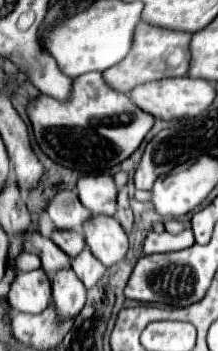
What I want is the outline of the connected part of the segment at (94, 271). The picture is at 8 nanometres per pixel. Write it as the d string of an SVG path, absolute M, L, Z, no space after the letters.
M84 249L78 257L74 257L74 273L78 273L78 279L86 289L92 289L104 277L106 267L90 253L90 249Z

